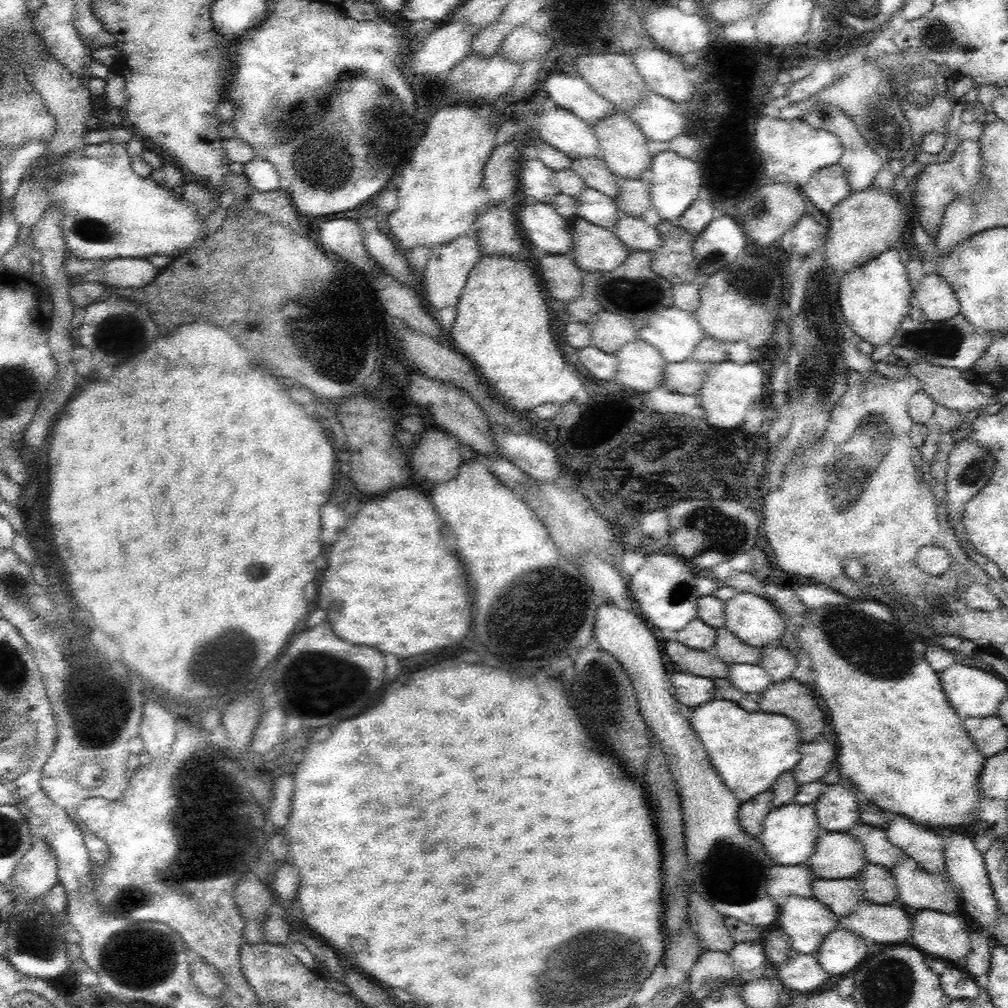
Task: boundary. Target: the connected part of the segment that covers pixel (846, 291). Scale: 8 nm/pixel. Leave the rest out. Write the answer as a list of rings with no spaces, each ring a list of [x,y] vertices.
[[[894,248],[886,250],[884,254],[866,262],[864,266],[858,266],[846,276],[840,276],[840,304],[844,318],[852,332],[856,332],[856,336],[862,342],[870,342],[872,346],[890,344],[902,320],[912,310],[910,306],[912,294],[914,290],[908,280],[904,252],[898,252]]]

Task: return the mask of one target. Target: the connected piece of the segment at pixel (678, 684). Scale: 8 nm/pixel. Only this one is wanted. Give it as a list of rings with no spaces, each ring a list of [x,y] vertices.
[[[674,672],[672,674],[672,694],[676,702],[682,702],[684,706],[696,710],[698,706],[704,706],[712,700],[716,700],[716,684],[710,678],[700,678],[694,674]]]

